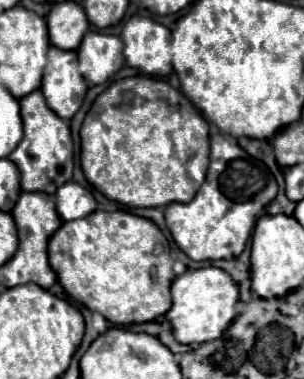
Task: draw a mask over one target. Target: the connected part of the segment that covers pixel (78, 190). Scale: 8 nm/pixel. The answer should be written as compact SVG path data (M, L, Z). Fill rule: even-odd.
M67 181L67 185L57 189L55 205L57 205L59 215L61 215L63 221L73 221L73 219L87 217L97 207L91 191L81 187L75 181Z

